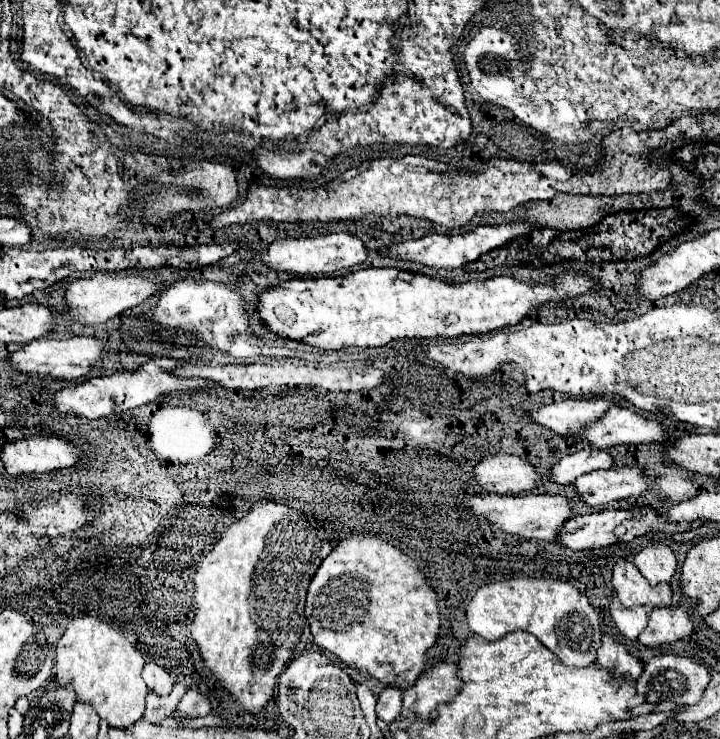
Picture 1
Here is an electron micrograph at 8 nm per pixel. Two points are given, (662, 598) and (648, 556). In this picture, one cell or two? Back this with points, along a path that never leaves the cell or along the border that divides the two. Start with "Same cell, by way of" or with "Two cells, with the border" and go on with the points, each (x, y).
Two cells, with the border (632, 560), (641, 572), (641, 575), (651, 585), (658, 585), (659, 583), (669, 584)

